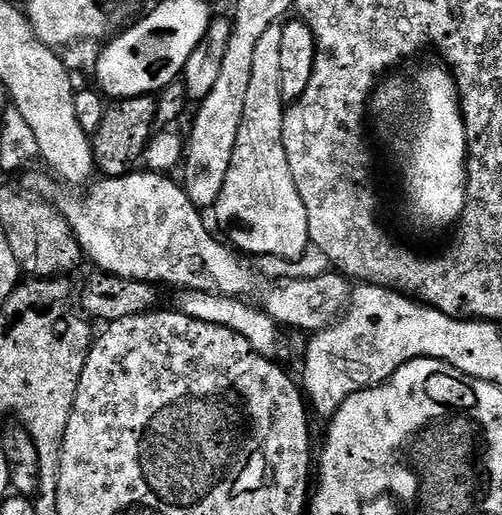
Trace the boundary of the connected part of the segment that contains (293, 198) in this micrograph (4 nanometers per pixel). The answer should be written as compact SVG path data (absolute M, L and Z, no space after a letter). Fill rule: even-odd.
M282 25L266 28L262 40L258 40L254 48L254 68L250 72L250 89L246 92L246 108L242 116L242 128L238 132L238 140L234 148L234 160L230 160L230 172L226 172L226 184L222 184L222 192L214 207L217 224L228 233L227 241L237 251L245 255L246 253L261 254L264 260L303 258L310 250L306 204L302 204L302 196L298 196L298 188L290 176L290 160L282 144L282 124L286 103L280 87L281 49Z

